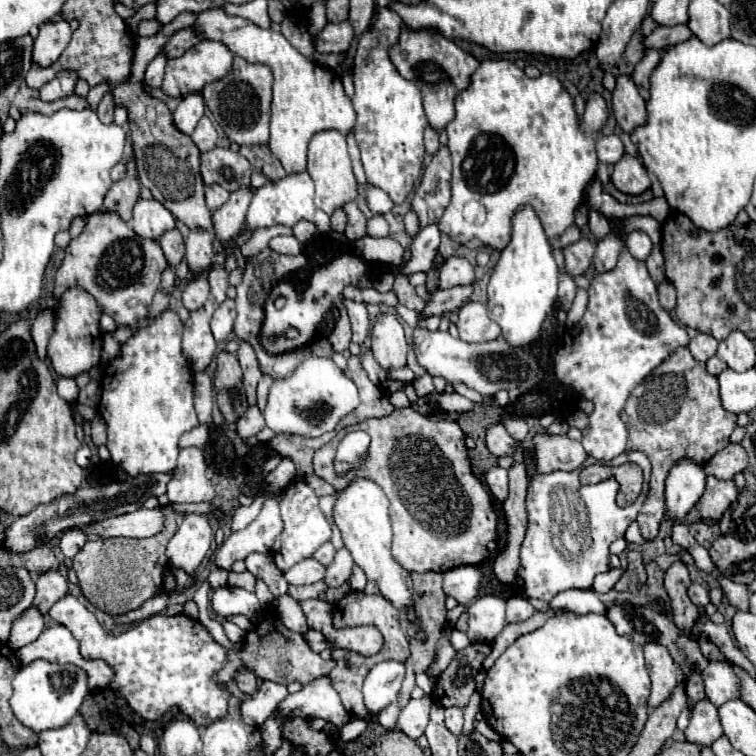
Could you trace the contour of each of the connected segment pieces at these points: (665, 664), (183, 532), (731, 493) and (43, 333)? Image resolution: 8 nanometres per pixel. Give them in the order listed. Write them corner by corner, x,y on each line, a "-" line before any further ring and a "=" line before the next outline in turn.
648,641
642,645
642,651
644,651
646,667
652,679
652,693
650,693
648,705
658,707
664,699
670,697
674,683
678,683
678,667
670,657
668,649
660,643
=
192,513
184,515
176,535
170,539
166,555
172,567
182,567
186,573
194,573
196,567
206,557
214,531
210,527
208,515
=
708,475
706,491
698,501
698,511
704,519
720,519
722,513
730,507
732,501
738,497
738,487
734,481
722,481
714,475
=
42,311
32,323
32,339
36,345
36,353
40,361
46,361
46,345
52,335
52,325
54,325
54,313
52,311

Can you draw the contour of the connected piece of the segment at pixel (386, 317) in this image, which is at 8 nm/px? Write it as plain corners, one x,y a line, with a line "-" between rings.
380,313
372,327
372,353
374,359
384,367
404,367
408,343
404,337
404,327
394,313

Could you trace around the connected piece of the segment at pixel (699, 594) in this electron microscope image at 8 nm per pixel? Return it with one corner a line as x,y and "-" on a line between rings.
692,583
688,587
688,595
690,595
690,601
698,607
706,607
710,603
710,597
708,597
708,589
704,589
700,583

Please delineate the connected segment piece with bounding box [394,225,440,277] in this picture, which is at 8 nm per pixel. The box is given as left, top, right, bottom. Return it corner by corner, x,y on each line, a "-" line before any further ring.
430,225
430,227
422,229
414,237
414,243
410,247
410,259
404,265
396,267
394,273
410,277
412,273
418,273
418,271
424,271
424,273
430,271
430,267
434,263
434,257
438,253
438,245
440,245
438,225

